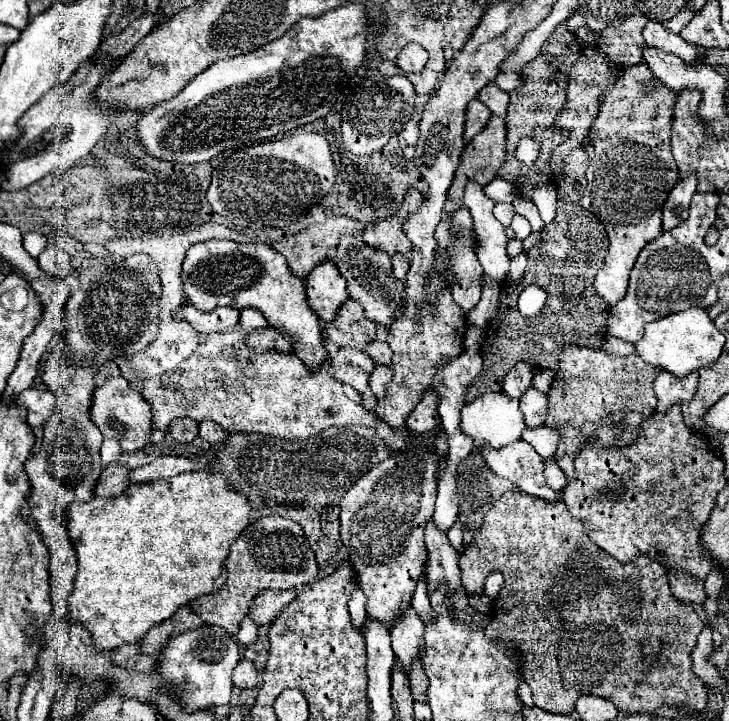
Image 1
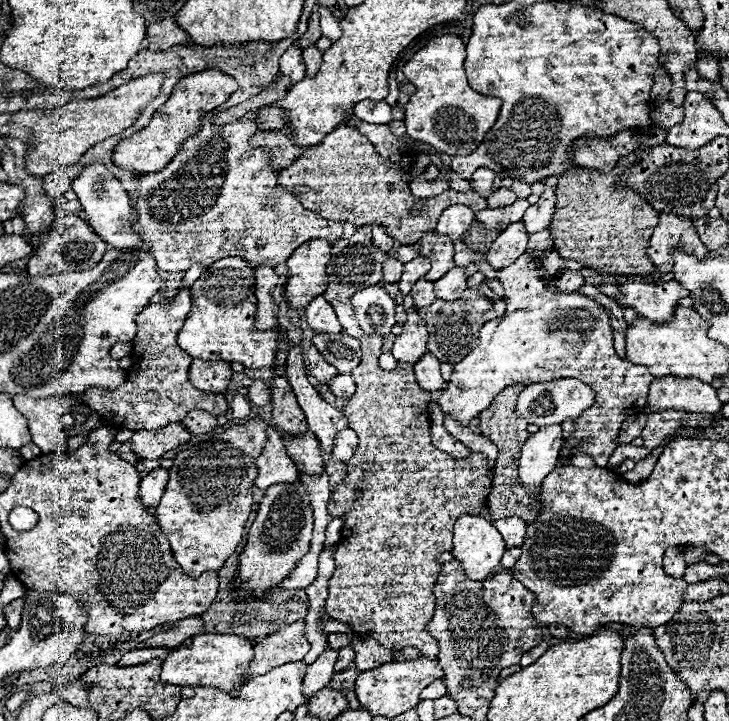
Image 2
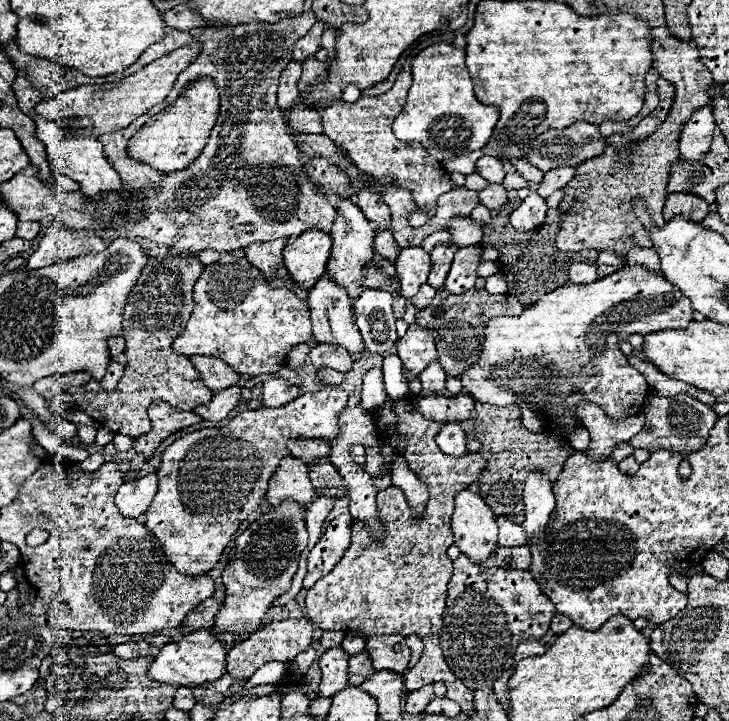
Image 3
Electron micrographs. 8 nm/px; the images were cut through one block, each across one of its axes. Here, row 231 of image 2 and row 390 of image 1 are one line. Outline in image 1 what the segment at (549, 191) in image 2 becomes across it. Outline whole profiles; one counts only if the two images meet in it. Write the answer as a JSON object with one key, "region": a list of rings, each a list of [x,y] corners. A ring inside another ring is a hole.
{"region":[[[530,386],[520,396],[520,410],[524,412],[526,426],[542,426],[548,416],[548,396]]]}

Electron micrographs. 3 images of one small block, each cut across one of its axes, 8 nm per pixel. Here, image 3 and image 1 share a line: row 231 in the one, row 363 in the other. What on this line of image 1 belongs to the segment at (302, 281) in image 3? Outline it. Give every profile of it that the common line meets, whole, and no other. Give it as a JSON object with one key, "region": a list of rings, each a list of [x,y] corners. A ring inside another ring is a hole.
{"region":[[[208,240],[188,248],[184,260],[184,292],[188,304],[202,312],[212,312],[218,306],[232,306],[236,310],[256,308],[264,314],[270,326],[292,338],[294,352],[310,366],[318,368],[328,354],[322,346],[322,328],[316,312],[308,306],[306,290],[296,278],[282,254],[264,242],[240,244],[232,240]]]}

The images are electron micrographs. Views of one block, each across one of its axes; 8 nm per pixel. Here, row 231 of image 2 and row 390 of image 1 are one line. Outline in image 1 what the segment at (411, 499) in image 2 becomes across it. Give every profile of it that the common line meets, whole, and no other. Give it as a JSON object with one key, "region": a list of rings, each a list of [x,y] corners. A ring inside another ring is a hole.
{"region":[[[338,348],[338,352],[330,358],[330,364],[336,380],[350,384],[358,394],[364,394],[368,388],[368,376],[374,370],[374,362],[366,352],[354,348]]]}

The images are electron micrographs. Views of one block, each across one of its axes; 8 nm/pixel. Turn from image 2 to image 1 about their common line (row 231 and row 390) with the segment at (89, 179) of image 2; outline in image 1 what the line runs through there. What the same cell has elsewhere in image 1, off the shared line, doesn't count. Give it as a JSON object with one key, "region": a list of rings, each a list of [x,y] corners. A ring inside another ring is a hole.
{"region":[[[118,376],[118,378],[108,378],[102,386],[94,390],[92,396],[92,406],[90,406],[90,418],[92,422],[100,428],[100,432],[106,438],[116,438],[120,446],[124,446],[126,452],[136,452],[142,450],[146,444],[146,436],[152,430],[152,414],[144,398],[134,392],[128,386],[128,380]]]}

